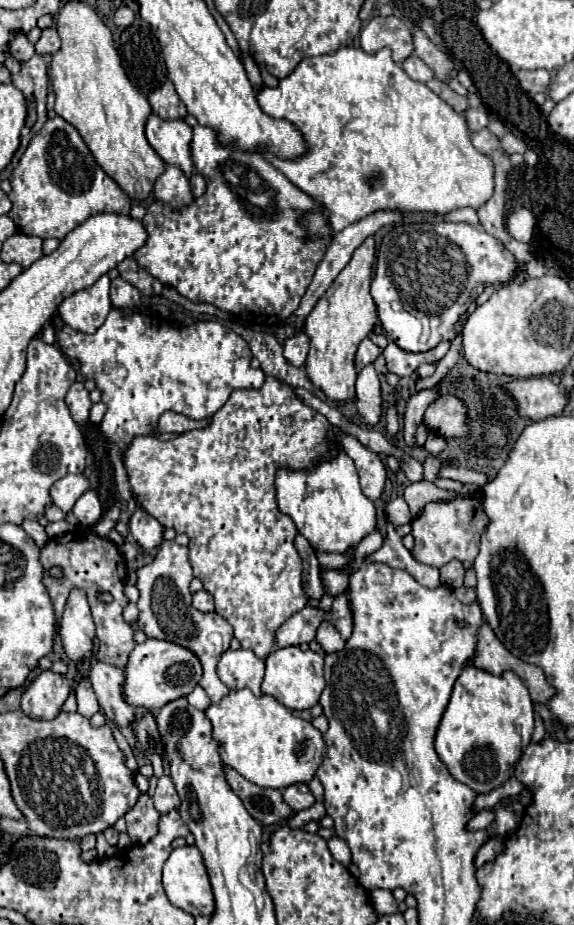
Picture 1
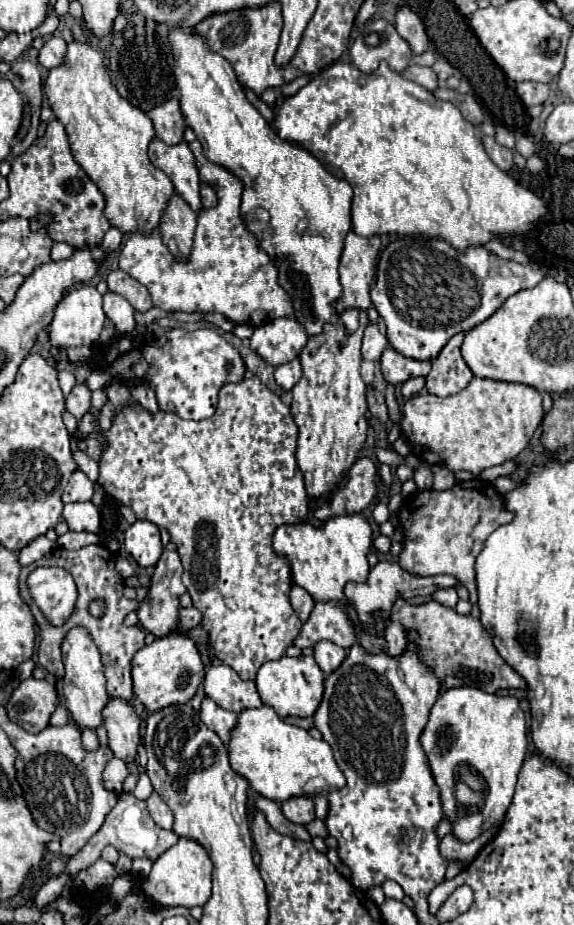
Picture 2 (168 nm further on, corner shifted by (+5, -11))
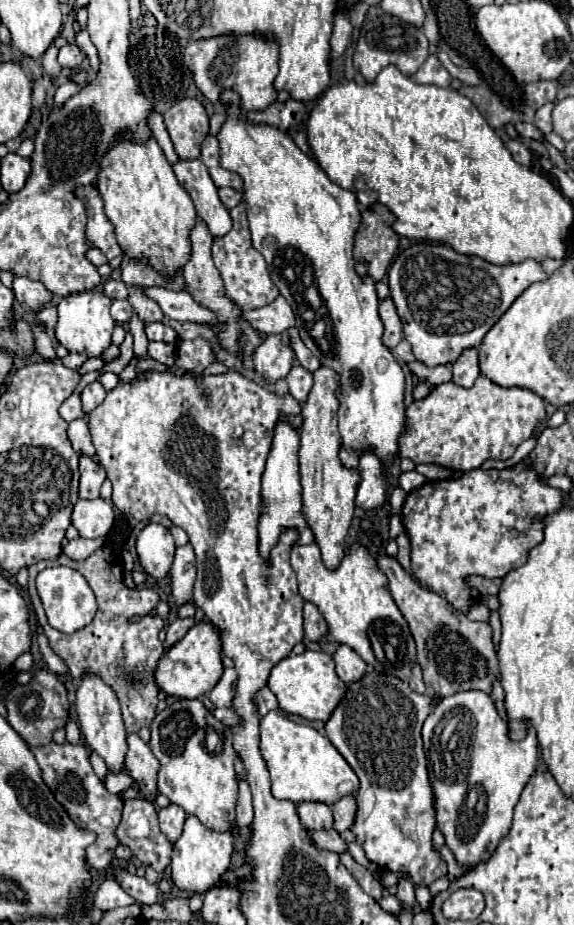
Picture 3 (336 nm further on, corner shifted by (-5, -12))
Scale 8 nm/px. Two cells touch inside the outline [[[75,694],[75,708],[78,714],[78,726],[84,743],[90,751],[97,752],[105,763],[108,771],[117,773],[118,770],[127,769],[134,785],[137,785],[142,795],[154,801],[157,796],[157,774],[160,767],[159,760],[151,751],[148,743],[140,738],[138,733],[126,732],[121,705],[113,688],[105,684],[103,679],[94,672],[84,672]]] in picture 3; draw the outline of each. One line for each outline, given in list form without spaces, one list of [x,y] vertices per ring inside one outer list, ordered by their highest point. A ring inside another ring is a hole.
[[[84,672],[75,694],[75,708],[78,714],[78,726],[84,743],[88,745],[90,751],[97,752],[105,763],[108,771],[117,773],[124,770],[124,758],[126,753],[126,732],[121,705],[113,688],[105,684],[103,679],[94,672]]]
[[[128,733],[126,736],[126,753],[124,769],[127,769],[134,785],[137,785],[142,795],[154,801],[157,796],[157,774],[160,764],[151,751],[148,743],[140,738],[138,733]]]

